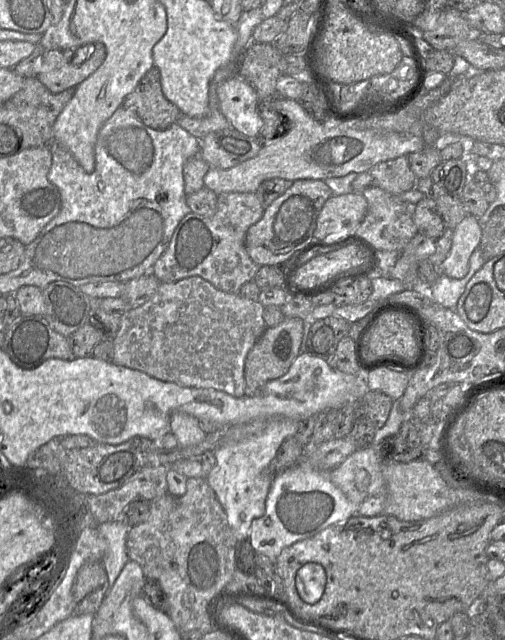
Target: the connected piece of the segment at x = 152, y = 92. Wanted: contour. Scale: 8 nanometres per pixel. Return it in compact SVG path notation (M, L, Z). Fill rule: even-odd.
M155 66L141 78L122 105L135 110L140 120L155 130L167 129L182 115L178 107L163 95L161 74Z

